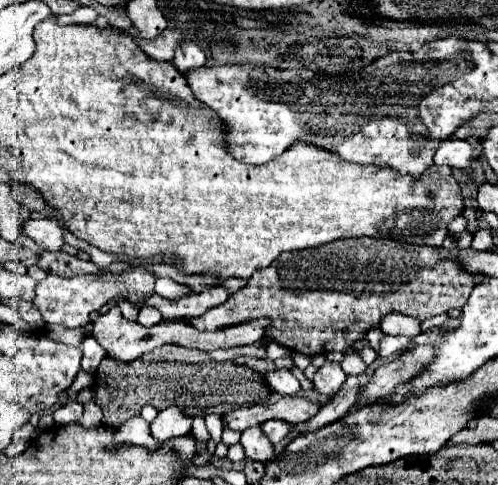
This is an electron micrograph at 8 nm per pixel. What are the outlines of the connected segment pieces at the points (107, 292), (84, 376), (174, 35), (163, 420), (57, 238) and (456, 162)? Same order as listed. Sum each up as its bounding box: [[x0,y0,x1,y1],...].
[[33,268,155,328],[71,370,94,392],[129,30,183,60],[151,406,191,442],[25,218,65,252],[435,140,481,168]]

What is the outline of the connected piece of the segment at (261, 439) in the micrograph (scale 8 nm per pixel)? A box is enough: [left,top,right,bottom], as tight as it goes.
[241,426,275,464]

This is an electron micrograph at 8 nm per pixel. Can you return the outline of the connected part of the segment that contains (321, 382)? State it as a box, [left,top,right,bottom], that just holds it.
[313,362,345,396]

